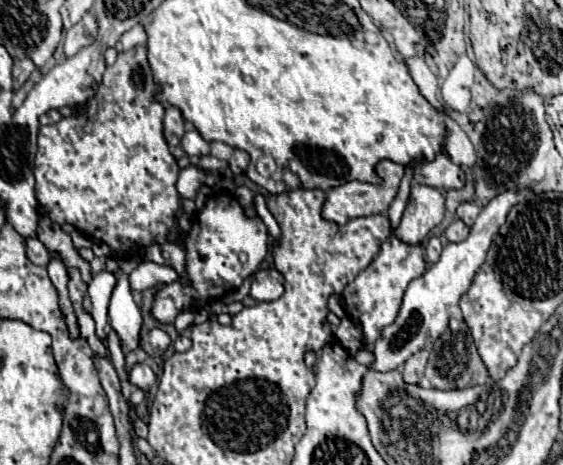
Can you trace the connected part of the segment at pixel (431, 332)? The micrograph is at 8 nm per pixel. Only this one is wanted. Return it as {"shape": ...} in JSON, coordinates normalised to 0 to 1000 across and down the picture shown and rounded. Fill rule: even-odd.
{"shape":[[[901,411],[886,424],[879,424],[865,445],[854,449],[844,484],[837,488],[837,505],[817,523],[794,523],[787,531],[783,557],[776,566],[769,566],[748,596],[741,596],[726,609],[702,695],[684,703],[677,712],[677,725],[666,738],[666,751],[663,751],[666,776],[655,785],[663,798],[680,802],[680,798],[712,794],[730,763],[737,763],[748,751],[766,746],[773,738],[773,729],[780,729],[780,720],[787,720],[787,712],[794,708],[794,695],[798,695],[798,660],[812,656],[819,634],[833,622],[844,587],[851,583],[851,574],[861,561],[865,535],[876,518],[876,505],[897,480],[901,458],[911,445],[911,437],[918,437],[929,419],[933,419],[933,411],[925,411],[925,415]]]}

